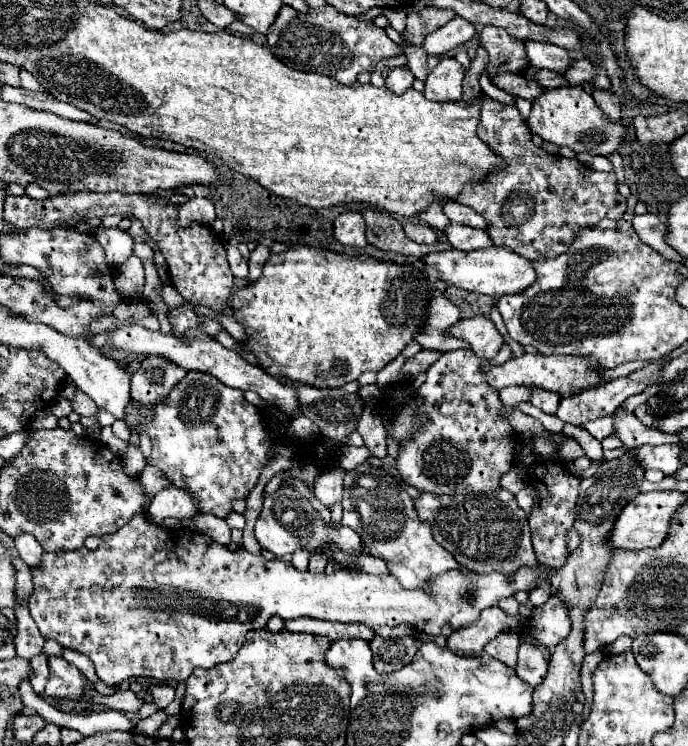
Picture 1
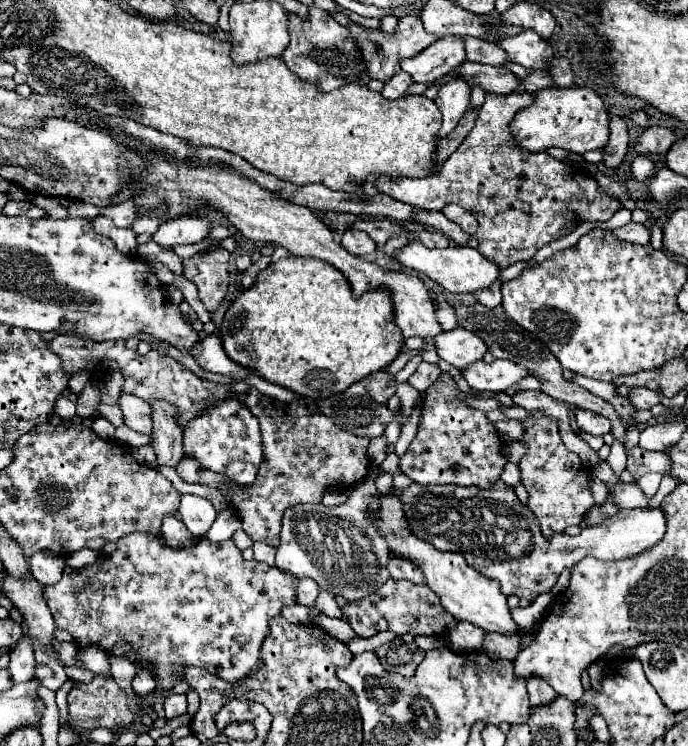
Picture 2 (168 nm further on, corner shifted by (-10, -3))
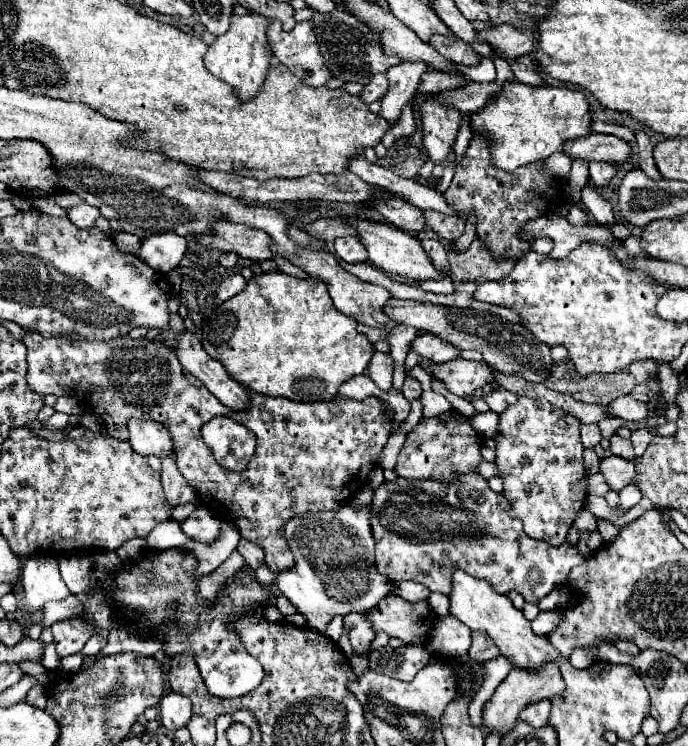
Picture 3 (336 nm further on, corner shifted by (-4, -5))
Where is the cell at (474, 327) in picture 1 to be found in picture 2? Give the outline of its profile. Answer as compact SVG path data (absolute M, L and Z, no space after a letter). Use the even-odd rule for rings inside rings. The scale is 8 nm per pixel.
M456 327L452 331L436 335L434 341L440 359L458 369L482 361L484 353L488 353L488 345L474 331L468 331L464 327Z

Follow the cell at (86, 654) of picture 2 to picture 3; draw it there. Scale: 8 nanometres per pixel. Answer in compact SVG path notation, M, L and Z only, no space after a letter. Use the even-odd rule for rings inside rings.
M54 643L47 644L45 654L40 663L48 670L55 670L60 667L61 659L58 657Z

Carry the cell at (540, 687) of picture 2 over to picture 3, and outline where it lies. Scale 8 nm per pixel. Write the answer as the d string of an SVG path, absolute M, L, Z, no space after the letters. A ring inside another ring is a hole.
M544 699L540 703L528 705L528 709L520 713L520 721L526 721L528 725L540 729L548 723L548 715L550 715L550 705L548 705L548 699Z

